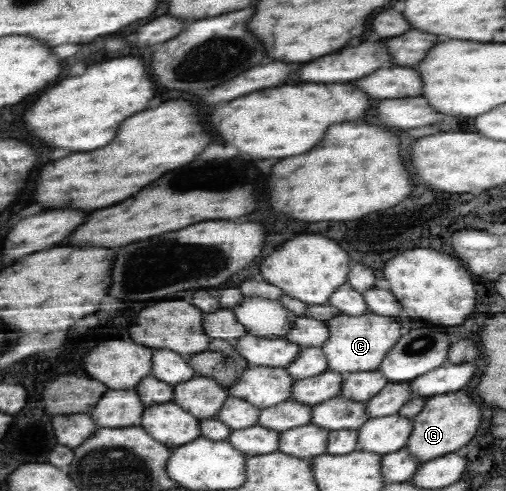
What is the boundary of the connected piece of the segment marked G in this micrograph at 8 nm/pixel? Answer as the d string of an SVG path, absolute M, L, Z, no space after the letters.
M466 391L435 395L426 398L423 410L413 418L413 430L404 448L422 464L430 459L461 450L463 445L467 445L473 439L475 431L479 429L479 423L481 423L479 407L473 403L473 399Z

